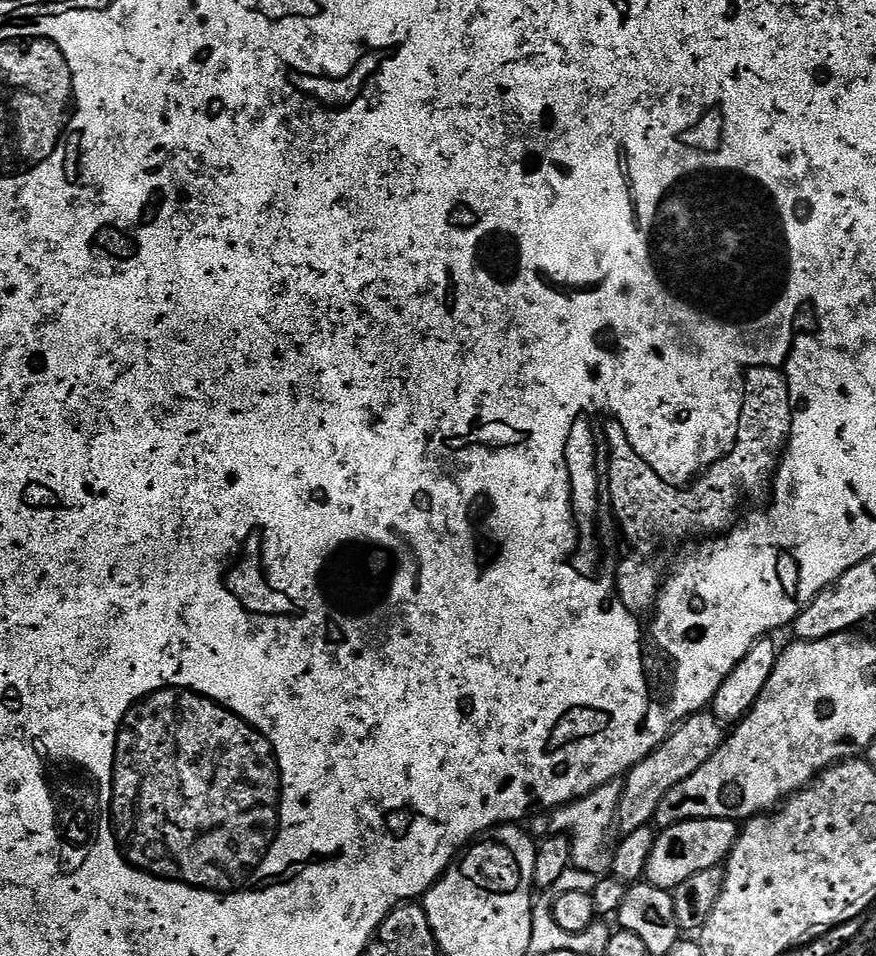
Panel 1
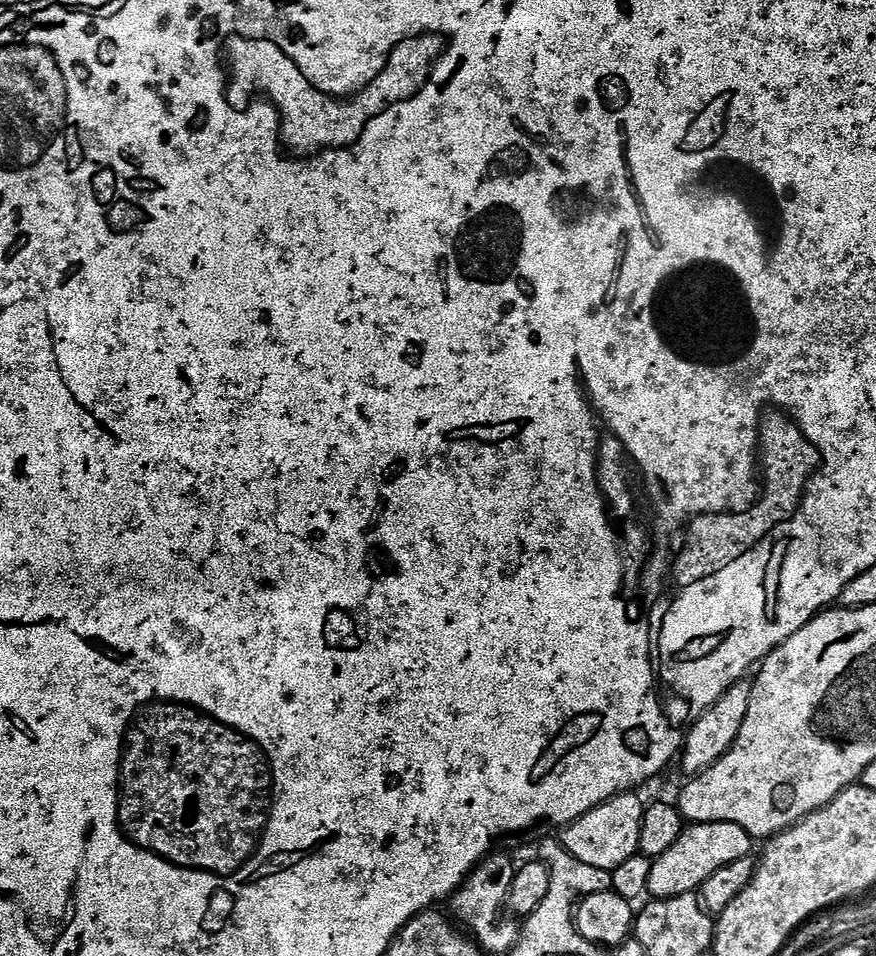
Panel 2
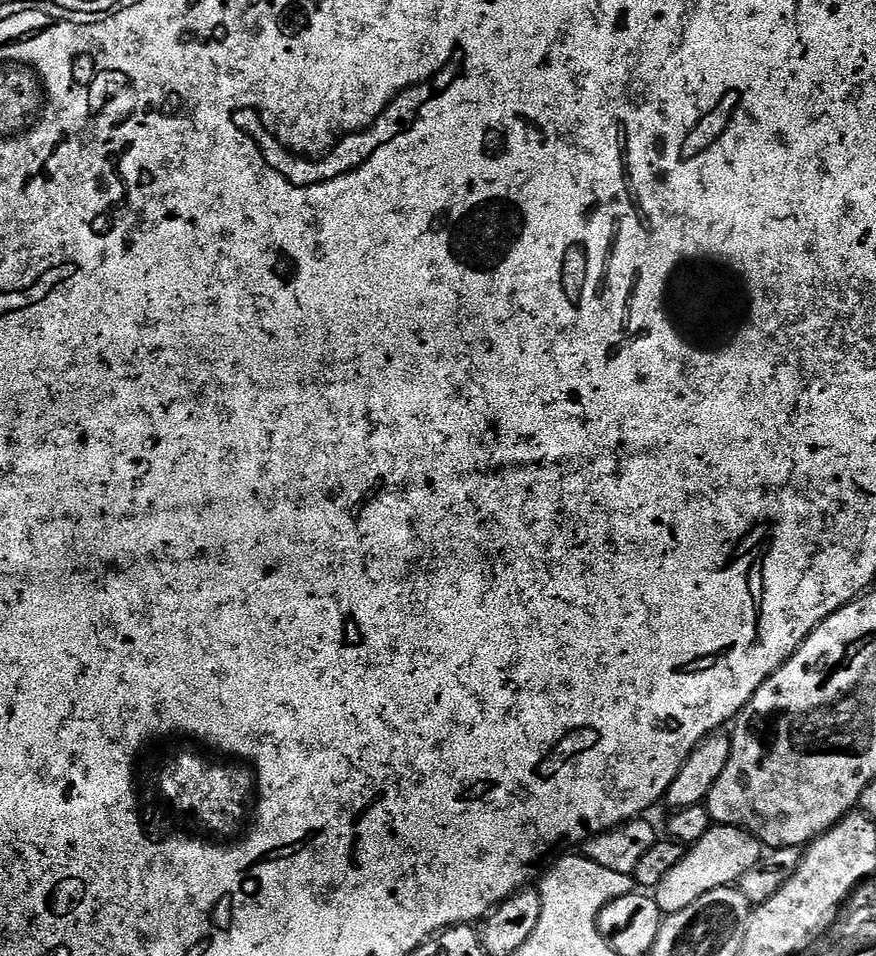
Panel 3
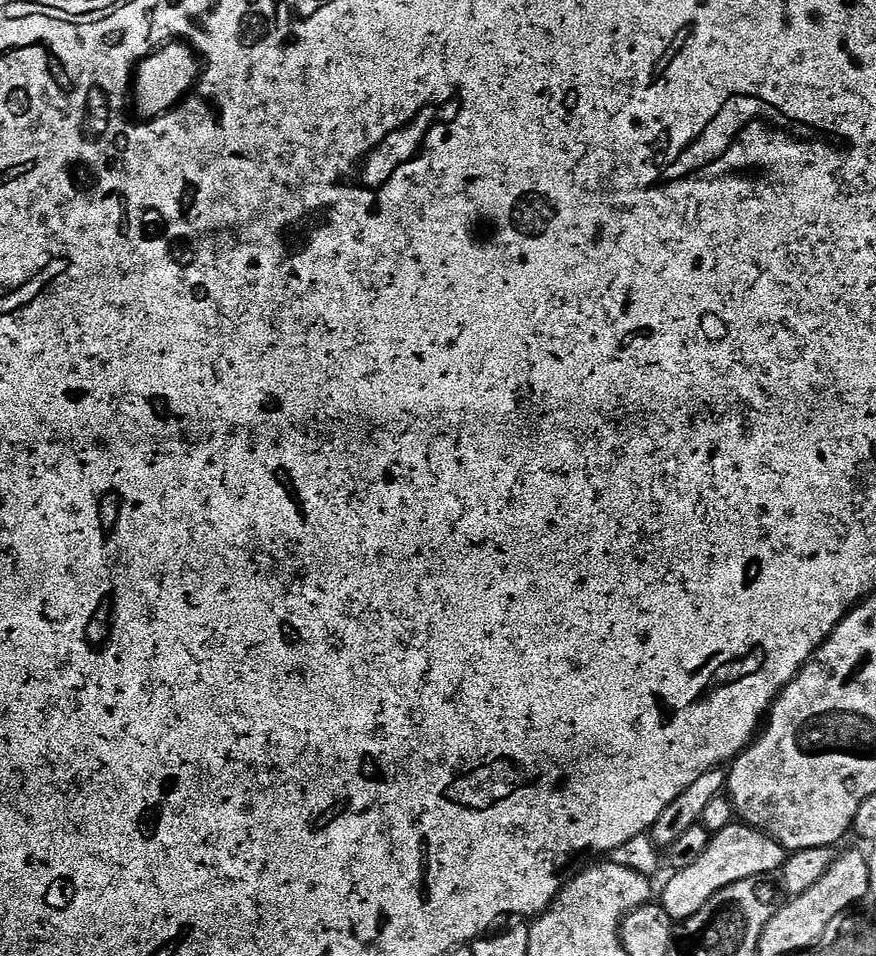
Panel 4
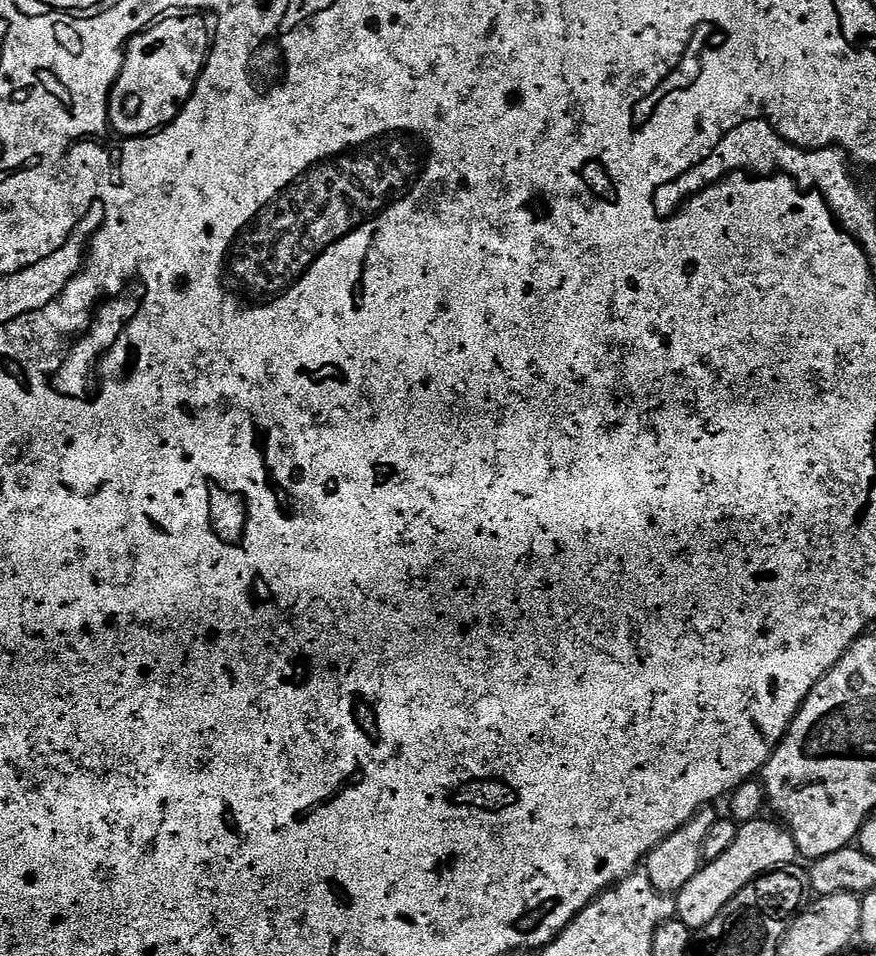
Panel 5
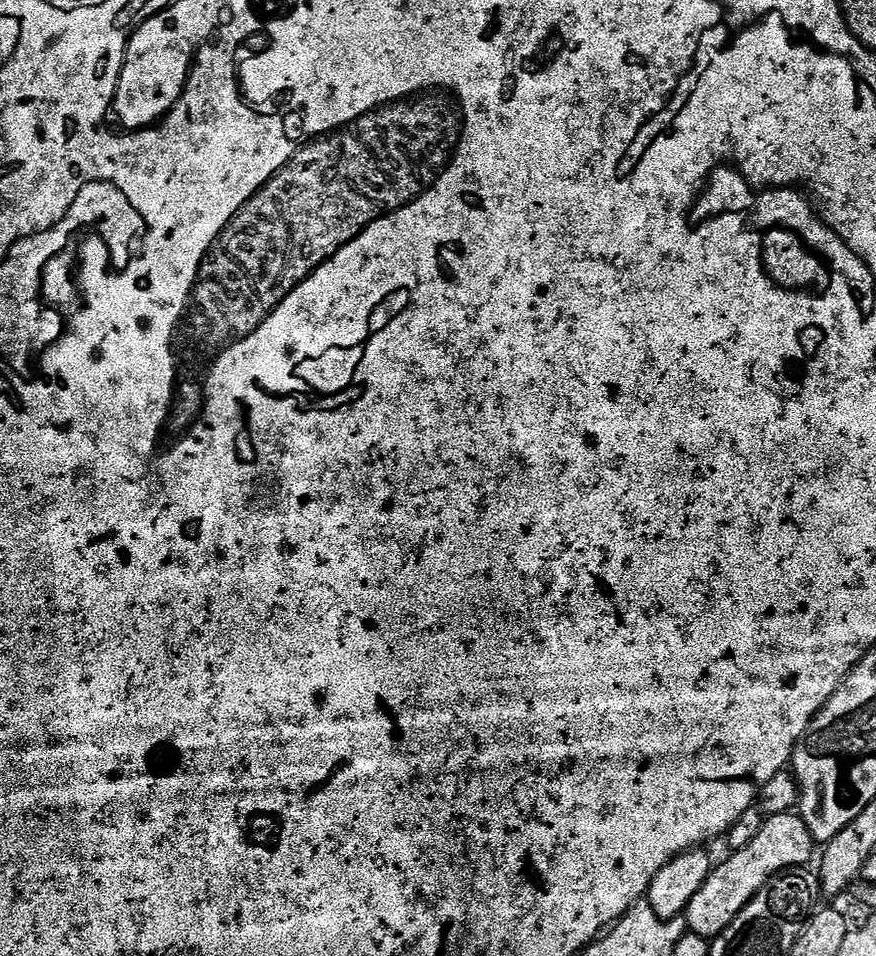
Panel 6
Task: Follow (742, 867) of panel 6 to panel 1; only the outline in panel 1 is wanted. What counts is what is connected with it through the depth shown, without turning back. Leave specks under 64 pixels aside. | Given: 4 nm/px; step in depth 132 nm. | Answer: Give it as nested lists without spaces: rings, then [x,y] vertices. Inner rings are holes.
[[[687,820],[663,829],[657,835],[654,850],[648,859],[647,883],[653,884],[656,888],[675,890],[682,882],[686,882],[686,878],[698,874],[698,870],[710,870],[723,865],[732,852],[732,847],[736,844],[737,835],[738,824],[735,820]]]

